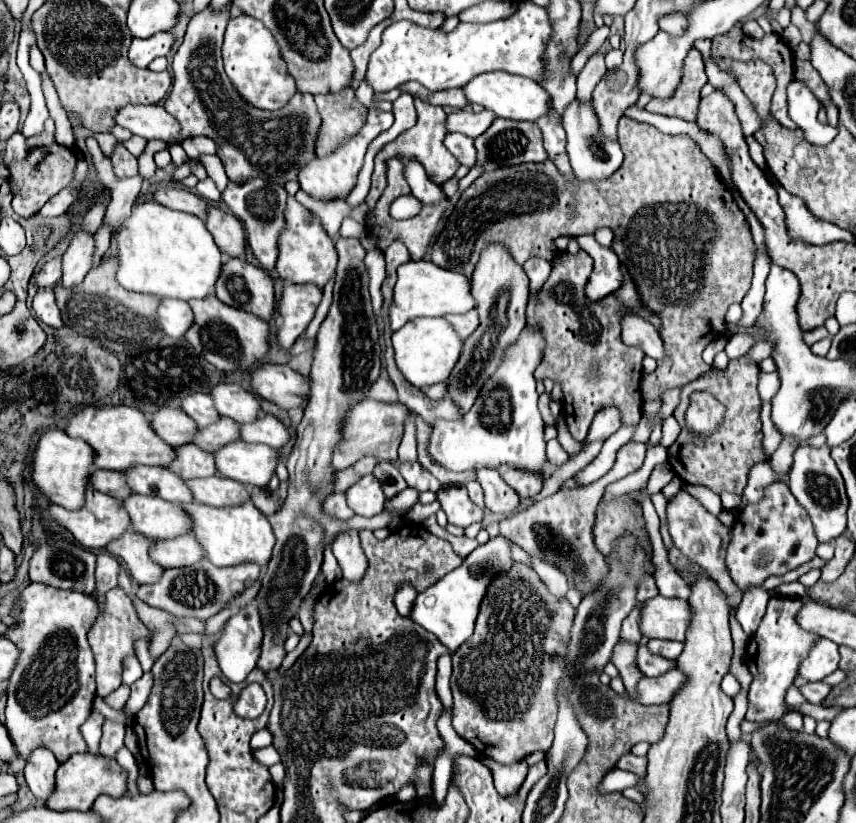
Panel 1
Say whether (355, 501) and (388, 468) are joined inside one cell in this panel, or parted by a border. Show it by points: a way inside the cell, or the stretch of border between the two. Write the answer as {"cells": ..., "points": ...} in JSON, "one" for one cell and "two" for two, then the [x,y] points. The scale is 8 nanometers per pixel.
{"cells":"two","points":[[373,474],[382,483],[382,488],[387,499]]}

